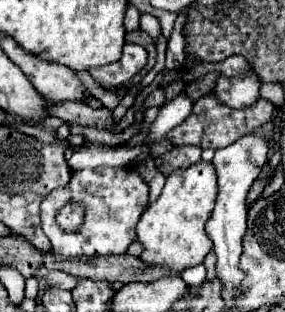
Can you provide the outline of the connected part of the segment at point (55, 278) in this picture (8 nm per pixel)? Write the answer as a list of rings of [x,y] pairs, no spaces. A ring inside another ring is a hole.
[[[54,270],[54,272],[50,272],[50,274],[46,276],[46,284],[48,284],[48,286],[62,288],[62,290],[72,290],[72,288],[76,288],[78,278],[70,276],[70,274],[66,274],[66,272],[58,272],[58,270]]]

